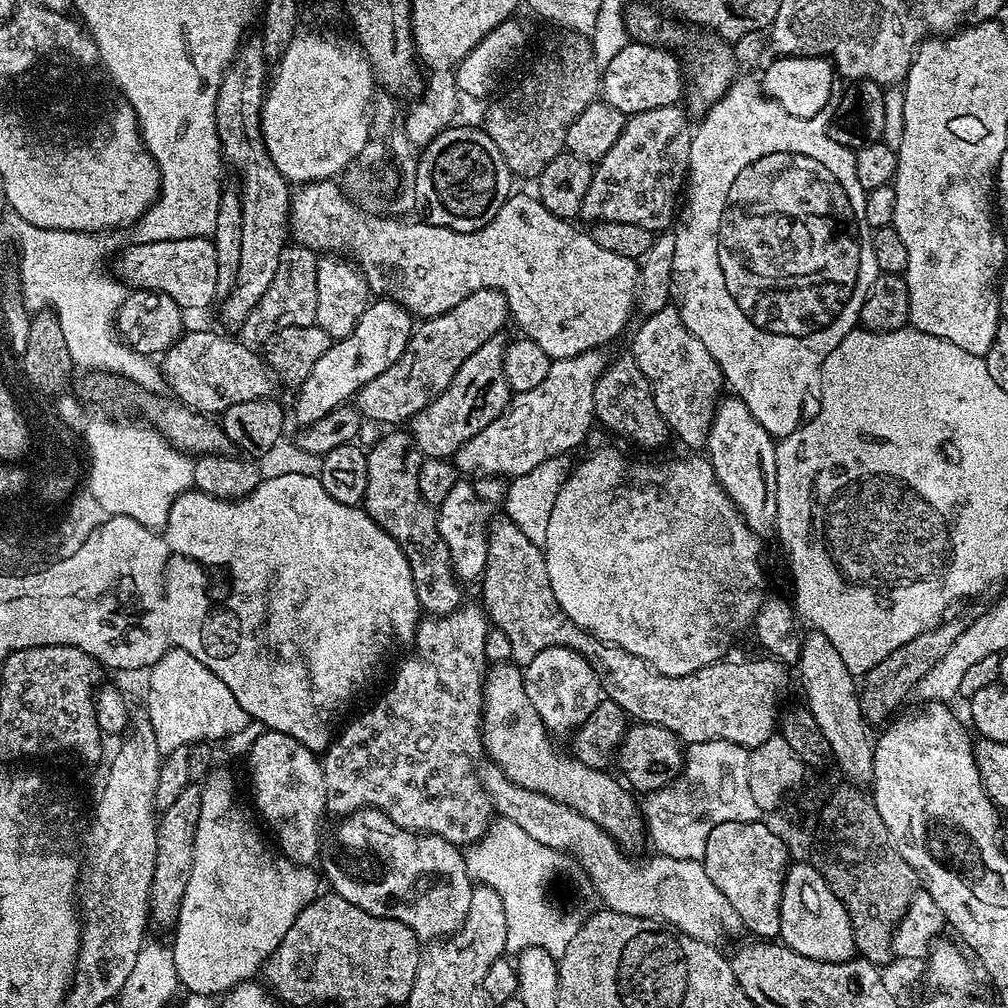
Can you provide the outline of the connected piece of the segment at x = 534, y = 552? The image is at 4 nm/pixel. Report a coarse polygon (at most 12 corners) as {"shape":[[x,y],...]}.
{"shape":[[488,528],[491,627],[526,666],[572,648],[633,721],[749,750],[778,728],[777,660],[663,676],[558,606],[544,549]]}

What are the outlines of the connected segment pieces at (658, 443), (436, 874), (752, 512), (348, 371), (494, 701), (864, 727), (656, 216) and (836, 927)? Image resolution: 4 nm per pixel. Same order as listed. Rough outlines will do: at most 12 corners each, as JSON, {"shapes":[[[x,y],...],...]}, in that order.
{"shapes":[[[624,354],[594,386],[595,419],[640,448],[670,440],[650,382]],[[376,808],[322,848],[335,895],[421,942],[455,936],[465,853]],[[735,394],[706,459],[757,534],[776,527],[776,445]],[[373,299],[295,393],[311,426],[402,358],[412,313]],[[515,663],[486,672],[487,759],[578,810],[625,853],[646,840],[637,797],[564,757]],[[826,637],[800,645],[800,684],[845,781],[872,782],[858,680]],[[681,107],[625,119],[581,219],[671,227],[690,158]],[[810,862],[784,873],[779,939],[818,962],[857,955],[842,902]]]}

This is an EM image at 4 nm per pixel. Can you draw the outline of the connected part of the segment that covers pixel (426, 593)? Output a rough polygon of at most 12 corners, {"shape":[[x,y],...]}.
{"shape":[[411,431],[367,449],[362,507],[406,554],[421,613],[462,584],[419,490]]}

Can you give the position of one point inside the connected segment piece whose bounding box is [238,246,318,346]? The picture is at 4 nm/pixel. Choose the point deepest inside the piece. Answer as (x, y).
(292, 301)

